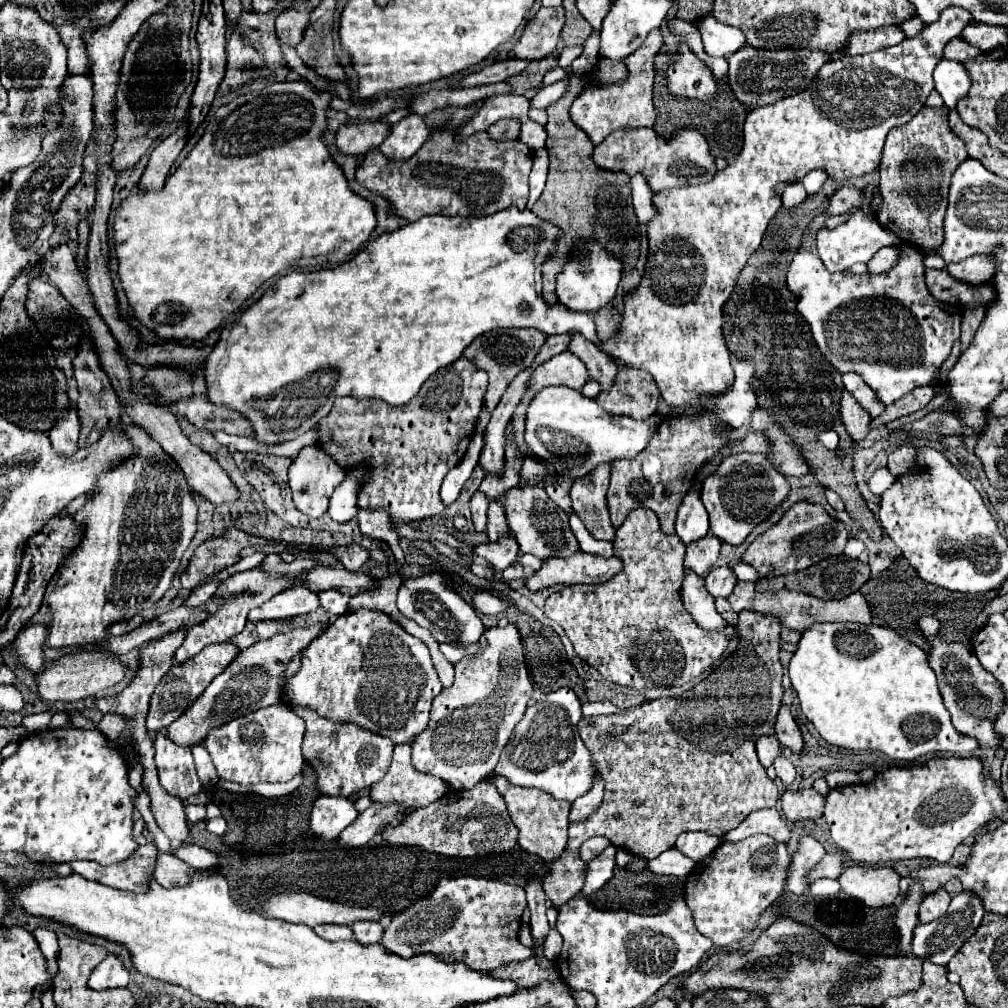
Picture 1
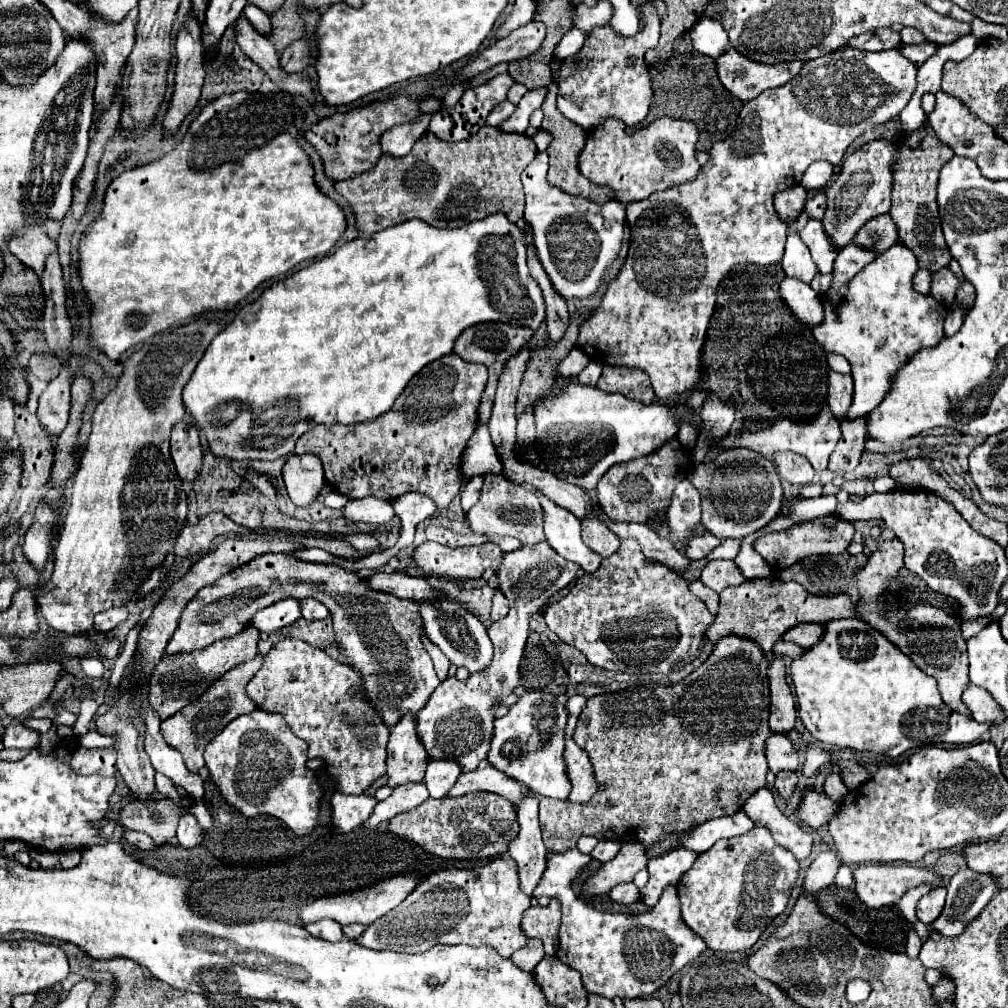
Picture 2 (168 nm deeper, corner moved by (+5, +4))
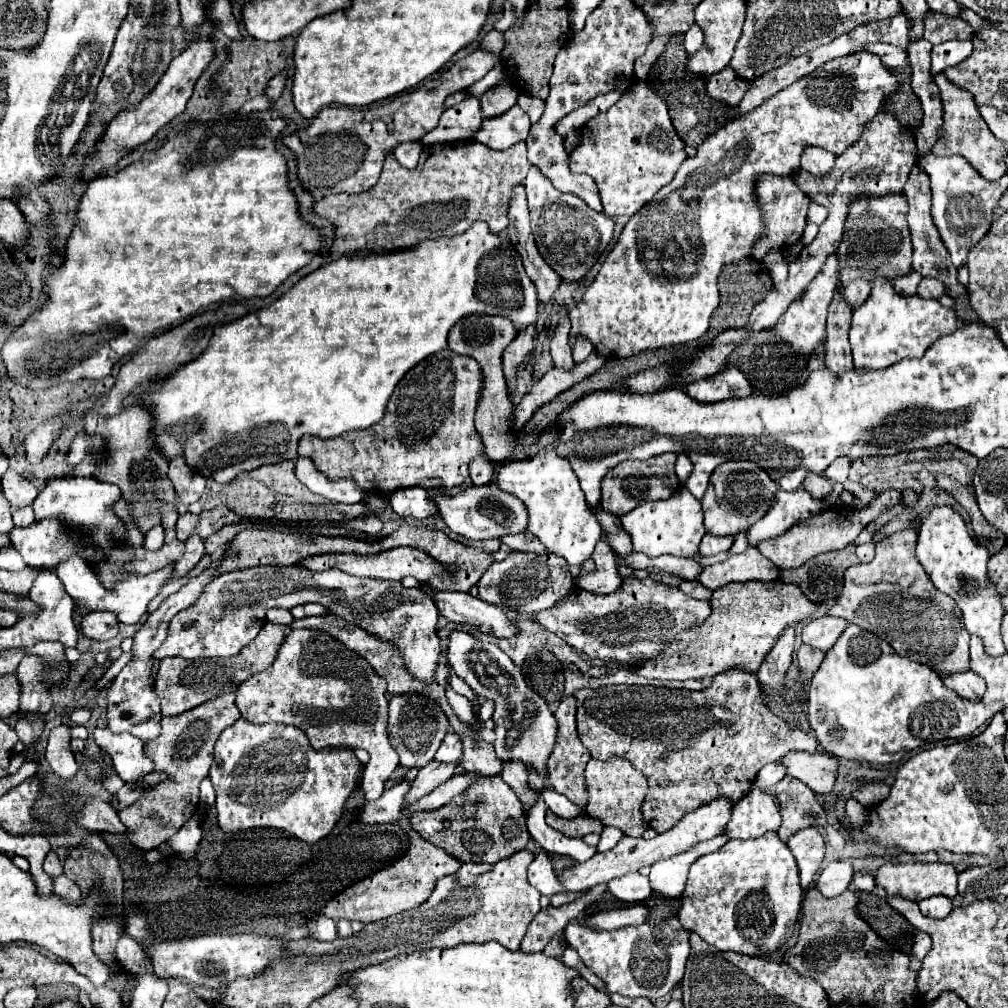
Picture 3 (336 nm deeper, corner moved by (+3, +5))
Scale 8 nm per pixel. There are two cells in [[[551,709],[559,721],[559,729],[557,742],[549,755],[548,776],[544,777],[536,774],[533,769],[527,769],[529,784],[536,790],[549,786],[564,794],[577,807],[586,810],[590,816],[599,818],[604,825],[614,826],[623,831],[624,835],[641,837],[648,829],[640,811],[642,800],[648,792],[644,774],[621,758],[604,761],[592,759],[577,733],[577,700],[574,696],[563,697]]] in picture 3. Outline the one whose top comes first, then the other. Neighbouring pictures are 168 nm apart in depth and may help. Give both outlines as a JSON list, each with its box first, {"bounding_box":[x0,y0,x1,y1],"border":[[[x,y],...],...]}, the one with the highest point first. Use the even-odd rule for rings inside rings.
[{"bounding_box":[527,696,592,809],"border":[[[574,696],[563,697],[555,706],[551,706],[551,709],[553,715],[555,715],[559,721],[559,729],[557,733],[557,742],[553,747],[553,752],[549,755],[548,776],[544,777],[536,774],[533,769],[527,769],[529,784],[532,784],[533,788],[536,788],[536,790],[549,786],[555,789],[556,792],[564,794],[564,796],[569,798],[577,807],[584,809],[587,807],[589,799],[584,773],[585,767],[592,757],[587,751],[587,748],[581,743],[581,739],[577,733],[577,700]]]},{"bounding_box":[584,757,648,837],"border":[[[615,757],[604,761],[589,759],[584,776],[589,795],[587,807],[584,808],[586,813],[599,818],[604,825],[618,828],[624,835],[641,837],[648,829],[640,811],[642,800],[648,792],[644,774],[635,769],[629,761]]]}]

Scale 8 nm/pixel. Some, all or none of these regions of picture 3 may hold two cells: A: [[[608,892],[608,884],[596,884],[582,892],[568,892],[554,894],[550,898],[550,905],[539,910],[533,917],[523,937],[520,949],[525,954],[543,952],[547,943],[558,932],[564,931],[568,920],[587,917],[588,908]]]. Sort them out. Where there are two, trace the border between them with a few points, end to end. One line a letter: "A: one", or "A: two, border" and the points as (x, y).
A: two, border (581, 892), (575, 899), (567, 903), (557, 907), (549, 905)

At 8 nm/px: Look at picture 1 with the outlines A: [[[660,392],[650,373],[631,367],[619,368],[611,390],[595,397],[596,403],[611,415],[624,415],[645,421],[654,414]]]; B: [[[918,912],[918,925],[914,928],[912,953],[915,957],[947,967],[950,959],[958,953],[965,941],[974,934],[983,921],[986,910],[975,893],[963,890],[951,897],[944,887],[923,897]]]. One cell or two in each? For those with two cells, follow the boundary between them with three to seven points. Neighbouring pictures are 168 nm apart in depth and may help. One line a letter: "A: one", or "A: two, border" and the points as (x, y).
A: one
B: two, border (951, 897), (944, 914), (929, 922), (919, 922)

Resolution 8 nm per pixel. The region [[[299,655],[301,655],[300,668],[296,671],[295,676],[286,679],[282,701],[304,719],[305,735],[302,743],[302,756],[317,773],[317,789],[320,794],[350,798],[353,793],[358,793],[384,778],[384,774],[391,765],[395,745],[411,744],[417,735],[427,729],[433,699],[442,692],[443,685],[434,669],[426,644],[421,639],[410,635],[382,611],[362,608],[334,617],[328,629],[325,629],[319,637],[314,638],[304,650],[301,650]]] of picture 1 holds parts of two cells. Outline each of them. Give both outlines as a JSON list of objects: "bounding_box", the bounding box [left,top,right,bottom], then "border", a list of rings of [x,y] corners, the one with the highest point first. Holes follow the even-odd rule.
[{"bounding_box":[282,608,443,745],"border":[[[362,608],[334,617],[328,629],[299,655],[300,668],[295,676],[286,679],[283,690],[282,701],[289,708],[308,708],[336,723],[354,723],[376,735],[388,737],[394,745],[411,744],[427,729],[433,699],[443,689],[426,644],[382,611]]]},{"bounding_box":[293,708,394,797],"border":[[[293,708],[305,722],[302,756],[317,773],[320,794],[348,797],[384,778],[393,757],[394,743],[388,737],[376,735],[354,723],[336,723],[320,717],[308,708]]]}]

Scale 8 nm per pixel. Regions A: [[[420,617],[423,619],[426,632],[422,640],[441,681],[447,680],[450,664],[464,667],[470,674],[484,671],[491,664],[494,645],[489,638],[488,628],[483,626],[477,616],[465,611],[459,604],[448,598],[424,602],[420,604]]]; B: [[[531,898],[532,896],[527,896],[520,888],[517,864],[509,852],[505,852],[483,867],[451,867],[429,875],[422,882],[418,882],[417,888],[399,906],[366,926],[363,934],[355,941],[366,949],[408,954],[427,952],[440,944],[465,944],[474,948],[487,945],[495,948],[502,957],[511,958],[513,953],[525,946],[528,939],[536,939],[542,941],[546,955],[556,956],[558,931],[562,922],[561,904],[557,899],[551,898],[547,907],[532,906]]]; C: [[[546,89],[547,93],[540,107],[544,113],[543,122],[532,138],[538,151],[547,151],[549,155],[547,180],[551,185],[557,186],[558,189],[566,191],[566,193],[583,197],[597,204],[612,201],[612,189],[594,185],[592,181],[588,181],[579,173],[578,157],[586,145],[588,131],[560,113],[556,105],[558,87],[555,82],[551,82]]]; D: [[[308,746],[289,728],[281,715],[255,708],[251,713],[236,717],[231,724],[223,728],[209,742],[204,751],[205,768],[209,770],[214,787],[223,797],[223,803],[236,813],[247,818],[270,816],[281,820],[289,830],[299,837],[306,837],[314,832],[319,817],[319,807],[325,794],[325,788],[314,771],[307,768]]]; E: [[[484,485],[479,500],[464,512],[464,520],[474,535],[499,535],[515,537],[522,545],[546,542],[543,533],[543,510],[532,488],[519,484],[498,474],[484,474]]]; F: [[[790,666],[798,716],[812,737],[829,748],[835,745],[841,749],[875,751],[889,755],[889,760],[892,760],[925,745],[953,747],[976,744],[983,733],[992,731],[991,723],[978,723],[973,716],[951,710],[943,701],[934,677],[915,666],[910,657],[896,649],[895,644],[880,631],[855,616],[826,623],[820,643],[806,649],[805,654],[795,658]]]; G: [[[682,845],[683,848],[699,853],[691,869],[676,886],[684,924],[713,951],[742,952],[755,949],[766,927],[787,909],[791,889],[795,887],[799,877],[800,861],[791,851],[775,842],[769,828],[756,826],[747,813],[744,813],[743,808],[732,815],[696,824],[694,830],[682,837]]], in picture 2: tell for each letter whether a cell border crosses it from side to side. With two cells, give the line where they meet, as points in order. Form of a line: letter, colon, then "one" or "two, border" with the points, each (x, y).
A: two, border (427, 635), (439, 649), (450, 663)
B: two, border (532, 906), (521, 918), (521, 930), (528, 938)
C: two, border (540, 129), (544, 128), (551, 135), (547, 150)
D: one
E: one
F: one
G: two, border (756, 827), (744, 834), (719, 839), (699, 854)

